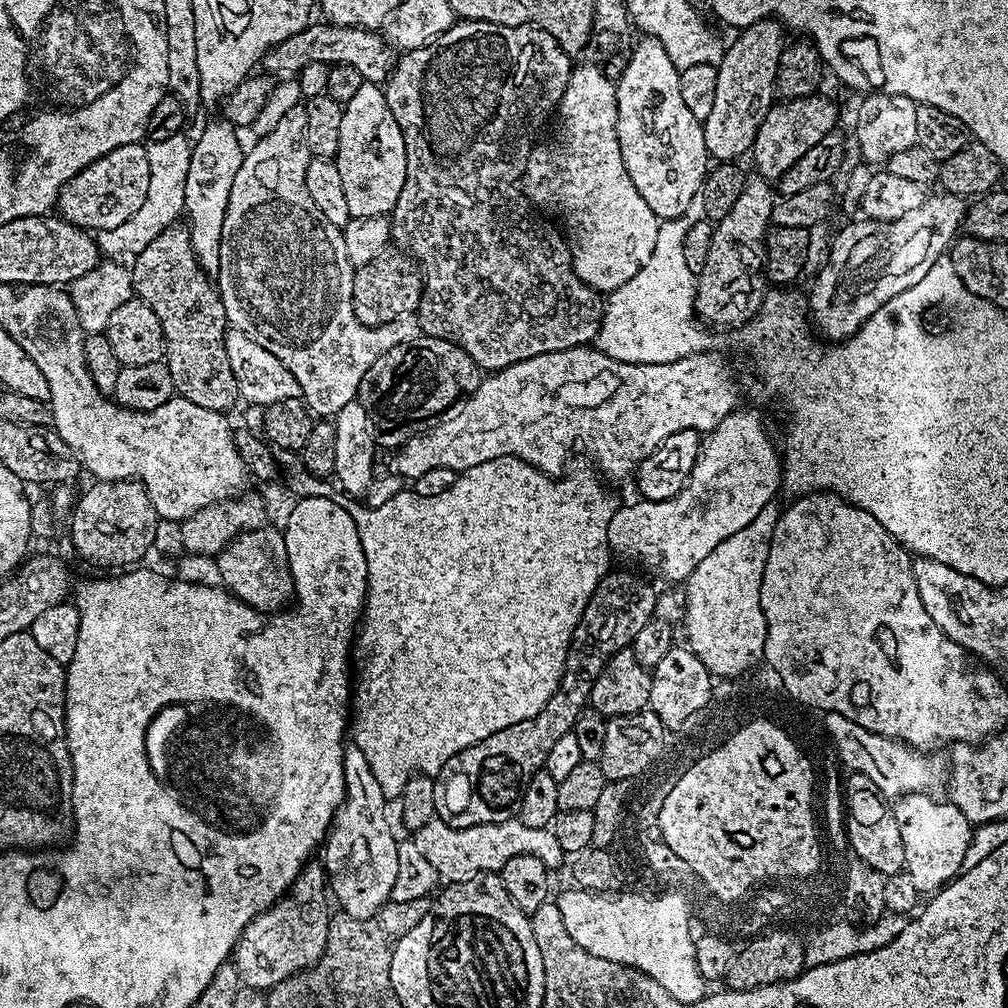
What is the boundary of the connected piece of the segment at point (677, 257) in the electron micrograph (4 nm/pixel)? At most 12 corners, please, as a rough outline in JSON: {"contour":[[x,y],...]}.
{"contour":[[683,219],[607,293],[594,347],[669,364],[713,347],[695,310]]}

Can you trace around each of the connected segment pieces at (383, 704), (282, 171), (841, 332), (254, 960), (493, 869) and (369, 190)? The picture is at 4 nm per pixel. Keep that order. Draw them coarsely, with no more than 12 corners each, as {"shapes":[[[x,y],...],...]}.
{"shapes":[[[518,456],[354,518],[385,798],[534,718],[618,507]],[[301,103],[244,152],[227,323],[309,412],[357,399],[408,322],[358,322],[342,231],[304,185]],[[959,196],[833,238],[806,292],[828,342],[850,339],[949,251]],[[309,863],[234,949],[267,990],[326,950],[326,873]],[[519,818],[469,828],[445,820],[414,833],[445,881],[496,874],[530,854],[565,859],[551,827]],[[383,87],[343,105],[334,163],[348,215],[391,213],[406,142]]]}

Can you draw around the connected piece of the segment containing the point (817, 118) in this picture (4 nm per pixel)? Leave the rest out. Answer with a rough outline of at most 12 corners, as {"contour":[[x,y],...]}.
{"contour":[[824,94],[773,103],[750,149],[769,182],[836,127]]}

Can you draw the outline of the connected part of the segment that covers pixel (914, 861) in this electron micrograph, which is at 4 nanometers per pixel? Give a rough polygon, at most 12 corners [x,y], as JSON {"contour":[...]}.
{"contour":[[923,792],[895,801],[920,894],[961,873],[974,826]]}

